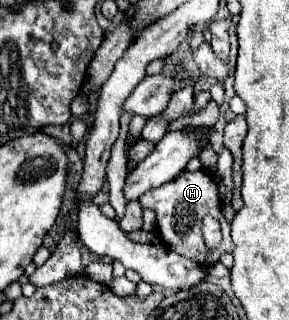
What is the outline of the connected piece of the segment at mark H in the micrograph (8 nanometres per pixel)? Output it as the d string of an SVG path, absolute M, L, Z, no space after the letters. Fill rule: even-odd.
M203 169L191 173L183 171L175 181L165 183L157 189L147 191L139 199L143 209L153 209L157 215L157 231L161 235L161 241L175 253L193 259L199 265L215 265L225 253L233 253L233 241L231 241L231 223L223 217L221 213L221 201L217 195L217 183L211 175L207 175ZM203 215L213 215L221 223L221 233L223 233L223 245L215 253L207 253L201 237L201 219Z

